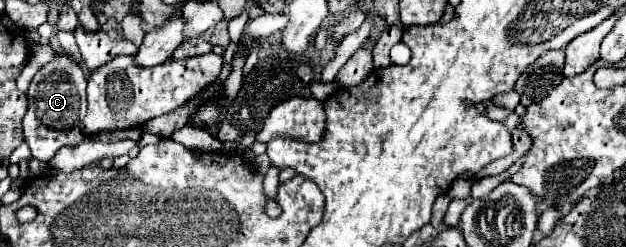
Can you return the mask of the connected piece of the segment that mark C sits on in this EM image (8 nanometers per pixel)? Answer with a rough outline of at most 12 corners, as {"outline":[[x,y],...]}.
{"outline":[[67,52],[27,90],[25,142],[49,162],[81,144],[85,70]]}

